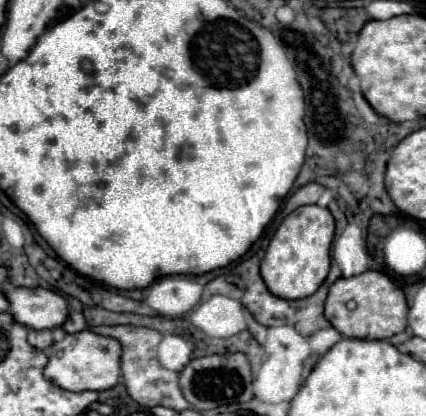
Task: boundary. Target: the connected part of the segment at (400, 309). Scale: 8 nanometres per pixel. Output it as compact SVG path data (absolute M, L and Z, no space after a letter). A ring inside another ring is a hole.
M365 271L355 277L337 279L325 299L325 317L329 323L343 335L355 339L389 339L405 331L407 325L407 301L403 291L383 273ZM355 301L355 309L349 309L347 303Z

